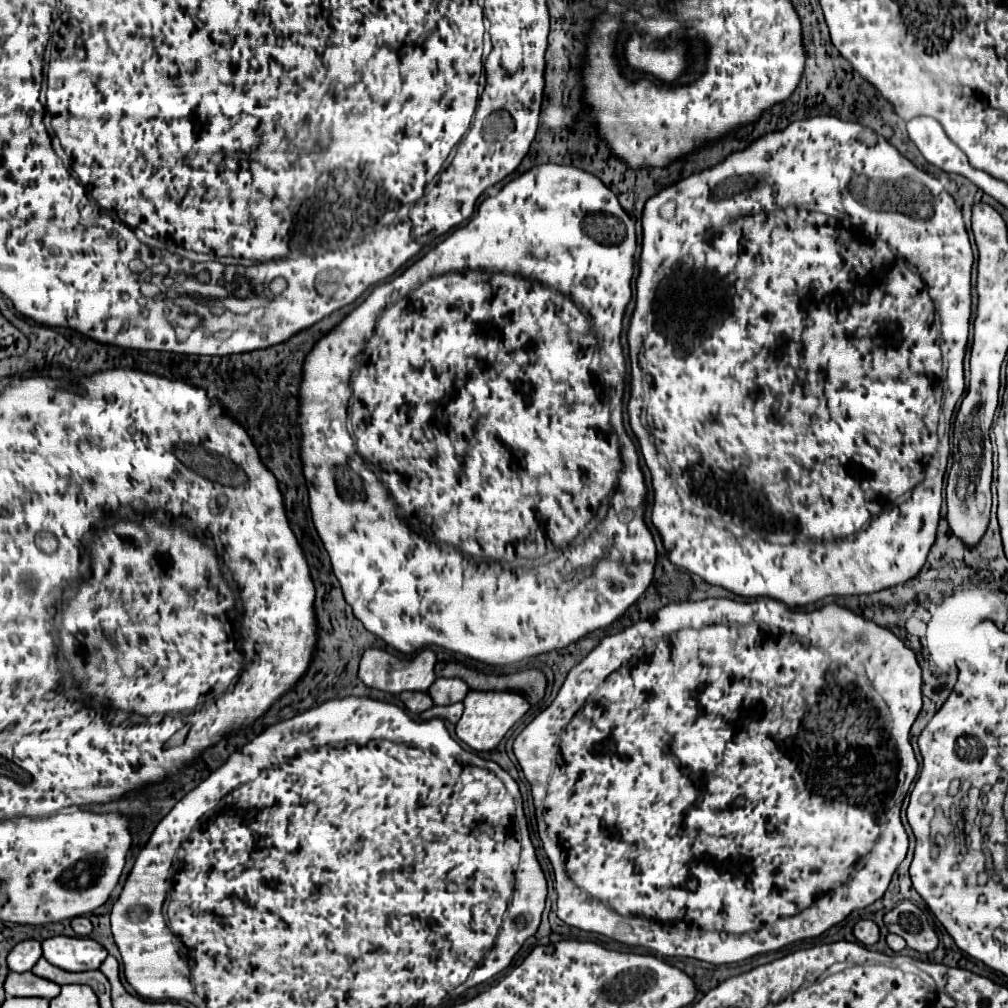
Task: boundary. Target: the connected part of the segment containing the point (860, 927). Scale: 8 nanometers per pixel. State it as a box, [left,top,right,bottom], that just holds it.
[854,919,878,947]

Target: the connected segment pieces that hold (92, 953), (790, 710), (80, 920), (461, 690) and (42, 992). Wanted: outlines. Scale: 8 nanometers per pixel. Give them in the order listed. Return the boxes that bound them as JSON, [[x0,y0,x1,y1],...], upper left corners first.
[[42,937,106,971],[514,597,922,965],[70,917,92,937],[428,677,470,705],[4,973,60,999]]

